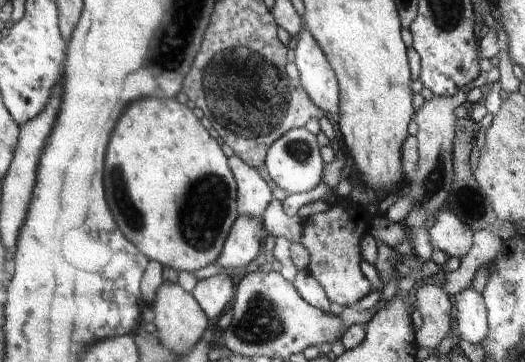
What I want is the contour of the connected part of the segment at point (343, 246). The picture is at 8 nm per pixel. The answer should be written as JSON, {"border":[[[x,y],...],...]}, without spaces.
{"border":[[[344,200],[344,203],[330,204],[327,211],[317,213],[315,217],[304,221],[300,242],[310,253],[308,273],[319,281],[329,301],[335,301],[339,305],[356,306],[360,298],[371,293],[371,283],[360,268],[362,259],[359,247],[361,237],[367,234],[369,217],[366,209],[358,204],[351,204],[348,200]]]}

